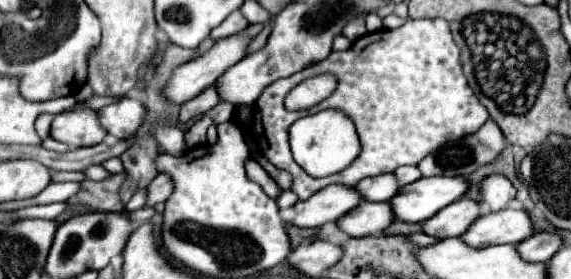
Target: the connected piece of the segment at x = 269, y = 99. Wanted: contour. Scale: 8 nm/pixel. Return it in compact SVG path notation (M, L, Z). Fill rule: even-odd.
M409 19L399 29L367 33L347 51L333 51L315 67L265 87L263 95L255 101L255 125L251 125L251 131L267 159L293 175L293 191L299 199L307 199L331 183L357 185L365 177L389 173L401 165L417 165L443 143L475 133L487 117L487 109L479 103L463 75L461 51L453 41L449 23L445 19ZM321 73L337 75L337 91L309 109L287 111L283 105L287 93L301 81ZM331 107L345 111L355 121L363 151L347 169L325 179L313 179L293 161L287 131L293 121Z

